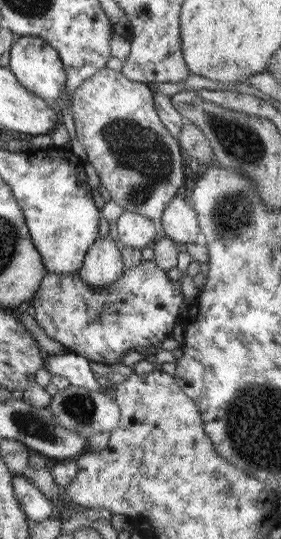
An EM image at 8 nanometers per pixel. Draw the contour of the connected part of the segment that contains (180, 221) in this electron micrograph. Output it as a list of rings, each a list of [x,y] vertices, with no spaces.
[[[183,192],[164,207],[158,225],[163,227],[167,237],[177,243],[195,243],[201,239],[196,211],[187,203]]]

